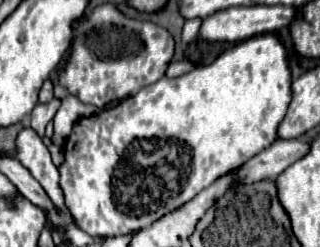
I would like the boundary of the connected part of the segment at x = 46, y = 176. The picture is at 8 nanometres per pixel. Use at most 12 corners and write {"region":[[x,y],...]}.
{"region":[[31,127],[17,137],[17,159],[71,223],[59,169]]}

